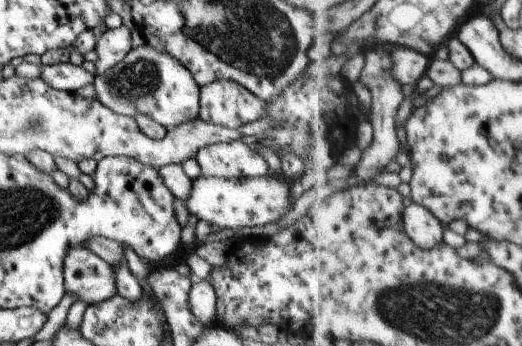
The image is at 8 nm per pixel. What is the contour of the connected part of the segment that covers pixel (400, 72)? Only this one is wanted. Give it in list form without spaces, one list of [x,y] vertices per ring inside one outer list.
[[[405,46],[391,48],[394,57],[394,74],[403,85],[416,87],[420,79],[427,76],[432,58]]]

